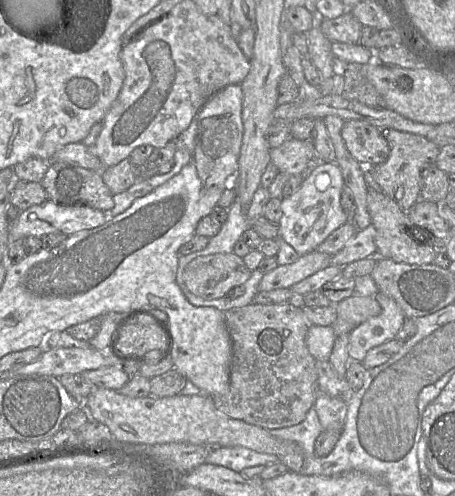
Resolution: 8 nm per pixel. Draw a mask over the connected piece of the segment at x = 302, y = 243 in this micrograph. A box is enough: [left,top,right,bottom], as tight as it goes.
[279,162,347,256]

